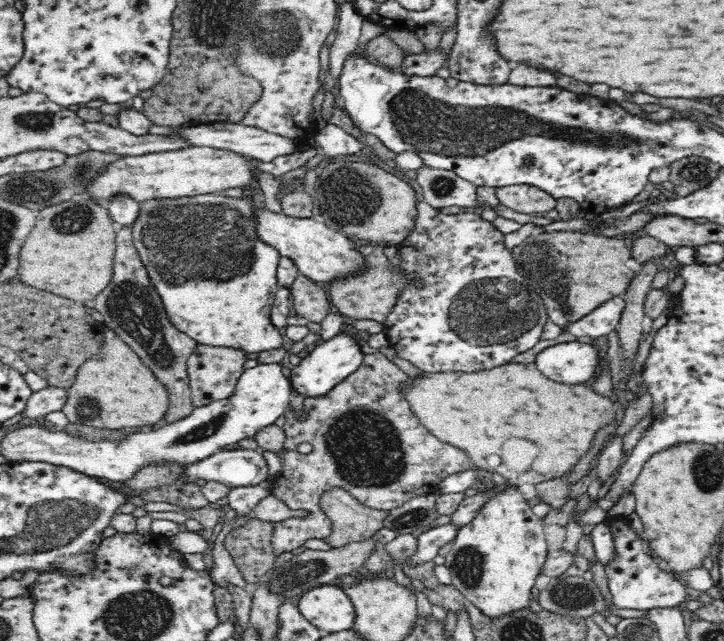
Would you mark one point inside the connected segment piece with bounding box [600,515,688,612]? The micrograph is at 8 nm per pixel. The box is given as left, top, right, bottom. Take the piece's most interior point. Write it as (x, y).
(636, 581)

